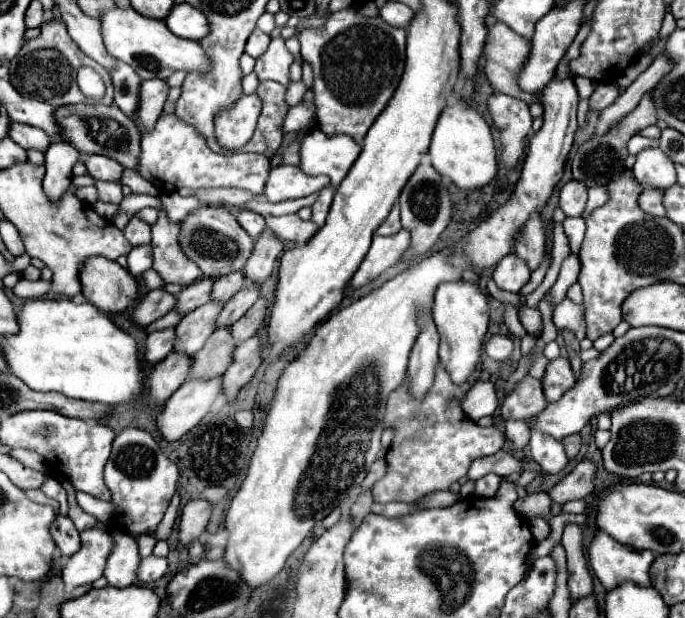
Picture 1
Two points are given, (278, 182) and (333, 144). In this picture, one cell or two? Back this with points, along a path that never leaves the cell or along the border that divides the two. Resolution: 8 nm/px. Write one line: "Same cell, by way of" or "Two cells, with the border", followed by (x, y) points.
Two cells, with the border (300, 166), (301, 169), (304, 172), (307, 172), (309, 175), (327, 176), (328, 180), (330, 180), (330, 184)

